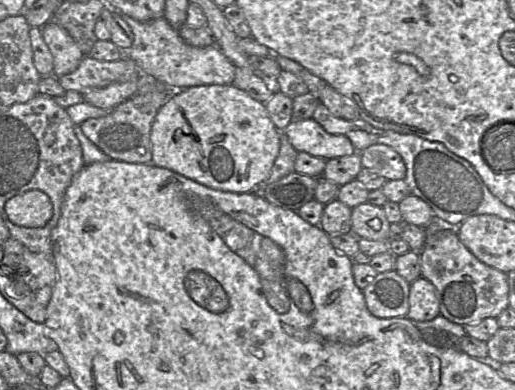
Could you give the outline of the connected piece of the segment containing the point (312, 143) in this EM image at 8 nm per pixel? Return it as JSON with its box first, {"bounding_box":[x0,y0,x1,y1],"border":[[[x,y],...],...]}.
{"bounding_box":[282,118,356,160],"border":[[[312,118],[292,120],[282,132],[298,152],[305,152],[325,160],[350,156],[356,152],[345,135],[326,132]]]}

